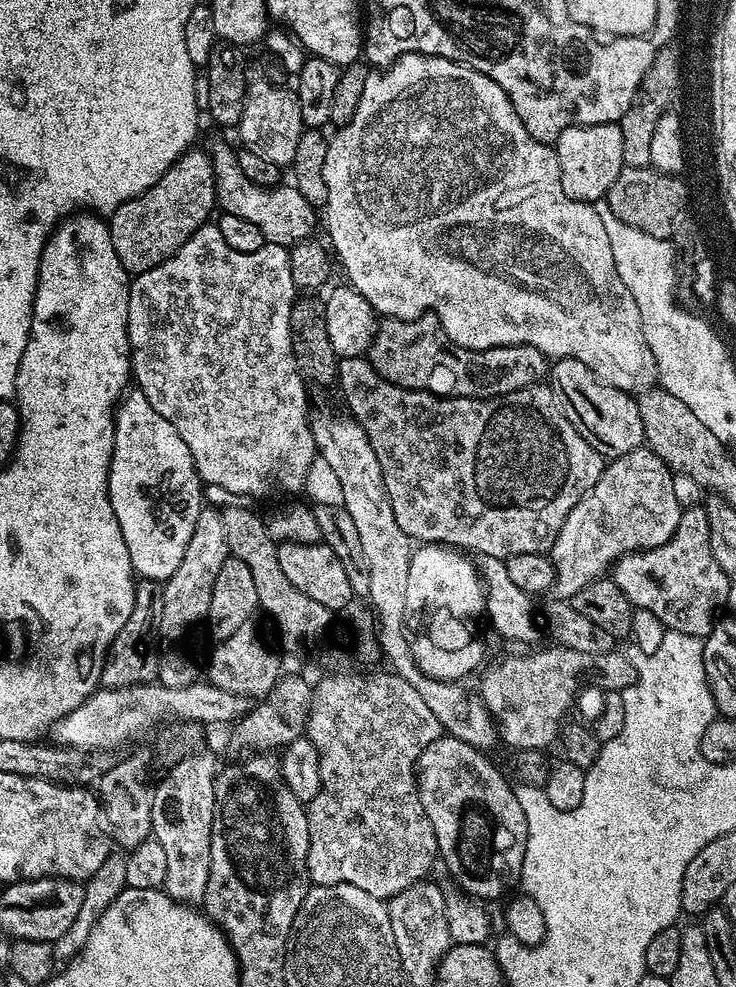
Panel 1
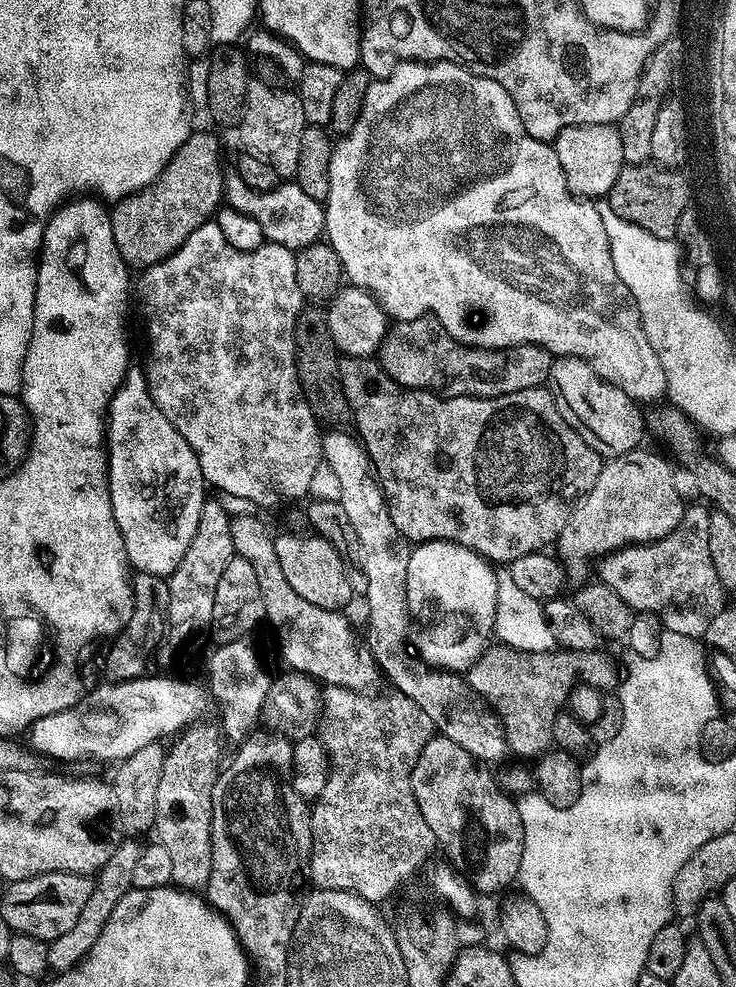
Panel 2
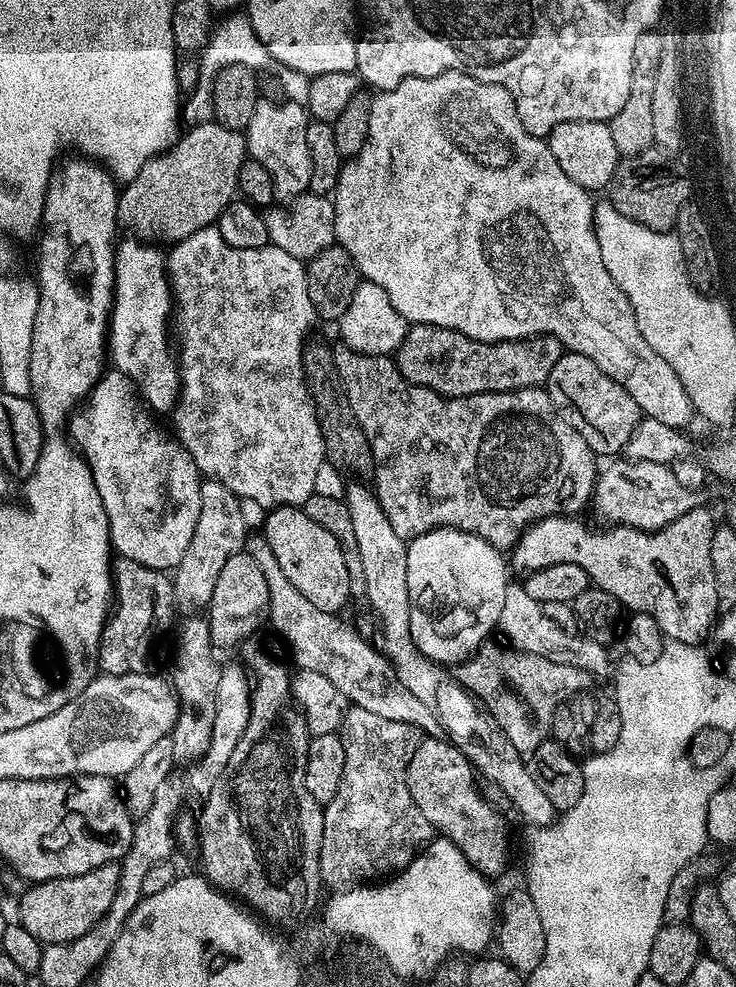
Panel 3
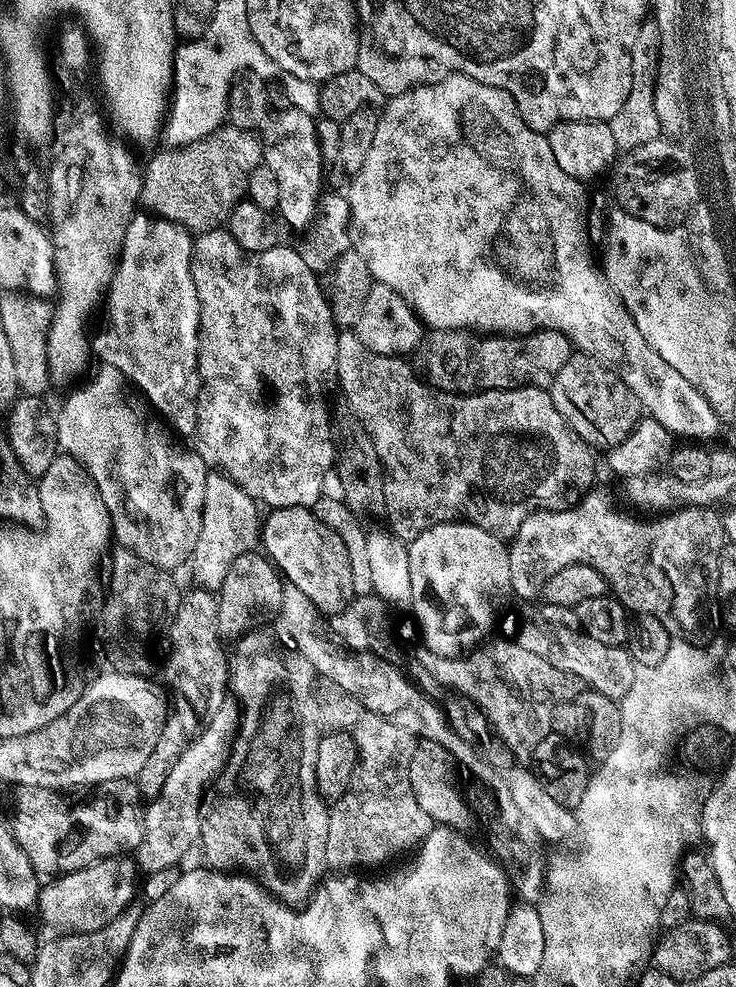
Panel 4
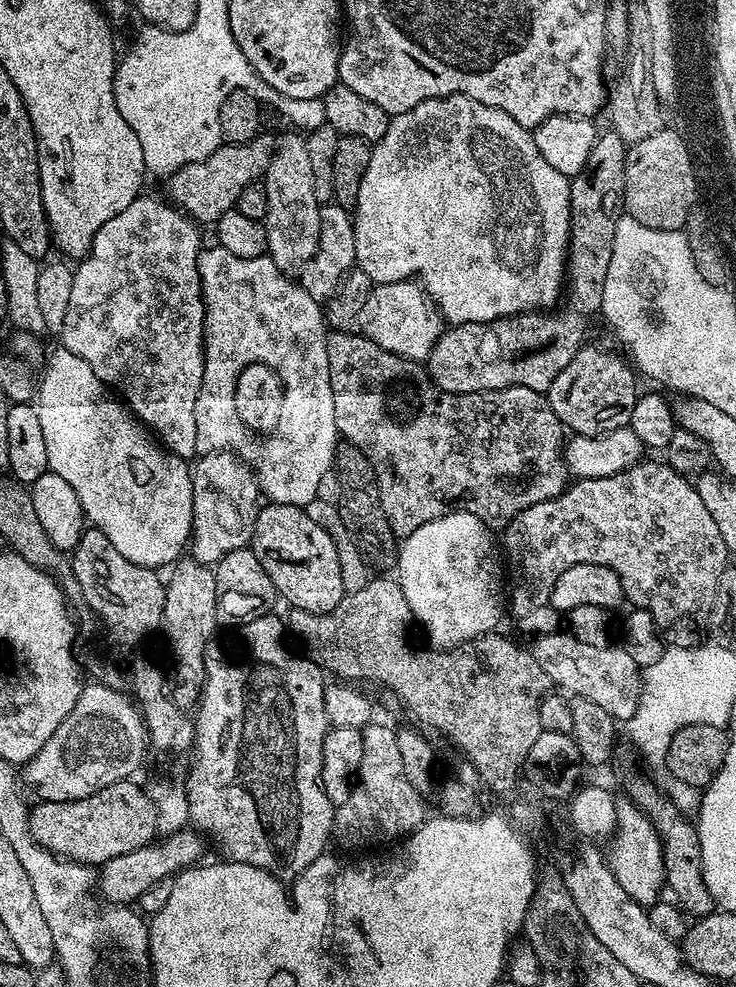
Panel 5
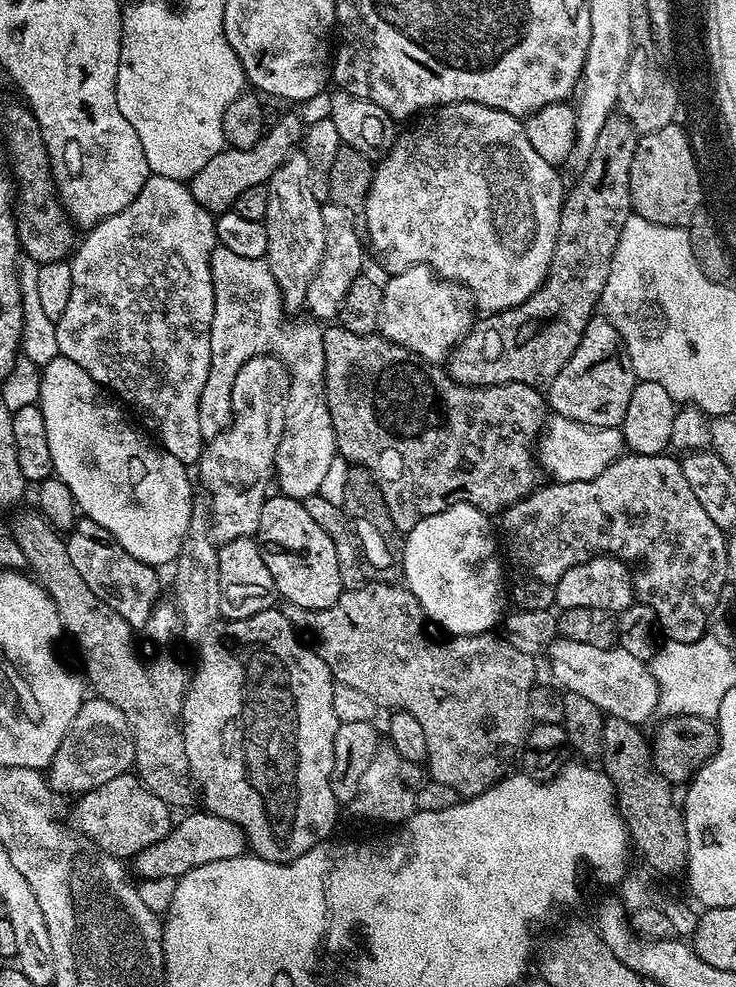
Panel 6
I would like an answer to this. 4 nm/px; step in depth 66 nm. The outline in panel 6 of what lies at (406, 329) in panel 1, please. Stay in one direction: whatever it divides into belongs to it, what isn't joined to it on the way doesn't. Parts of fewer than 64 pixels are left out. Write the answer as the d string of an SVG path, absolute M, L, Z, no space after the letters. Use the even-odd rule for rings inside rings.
M613 114L610 118L606 118L606 126L602 126L602 130L598 133L598 142L594 142L594 150L590 154L590 158L579 169L580 177L577 178L576 185L573 188L571 185L564 197L560 225L558 226L558 238L554 246L554 258L550 262L550 270L548 271L548 277L544 279L544 285L526 302L501 312L485 315L483 318L480 318L484 320L477 319L473 323L472 329L453 348L446 361L446 371L452 379L471 388L498 386L499 384L525 384L531 388L543 389L551 384L554 378L558 378L558 370L562 370L562 366L566 366L566 362L570 362L570 354L574 354L574 350L578 350L578 342L582 342L582 334L586 330L586 326L592 321L593 316L597 315L600 296L603 294L604 287L606 286L606 278L610 278L610 262L614 262L614 250L618 250L618 238L622 238L622 226L626 226L626 218L633 215L632 203L630 202L630 158L634 158L637 139L638 133L636 128L626 117Z

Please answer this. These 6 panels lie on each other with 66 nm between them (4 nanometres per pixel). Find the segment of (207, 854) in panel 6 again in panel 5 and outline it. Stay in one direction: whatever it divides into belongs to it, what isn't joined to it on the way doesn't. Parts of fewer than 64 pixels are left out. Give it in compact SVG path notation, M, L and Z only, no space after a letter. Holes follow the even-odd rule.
M189 826L177 832L169 832L159 842L148 844L145 848L130 850L130 854L122 854L99 869L99 895L104 895L109 905L131 905L139 901L140 896L146 894L150 886L154 886L154 882L162 882L162 878L175 877L185 868L199 865L205 859L204 843L205 837L195 827Z

